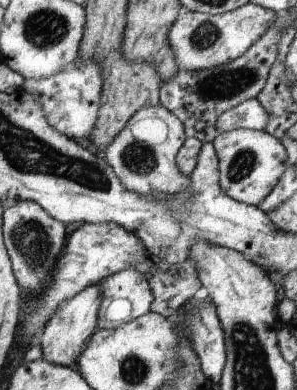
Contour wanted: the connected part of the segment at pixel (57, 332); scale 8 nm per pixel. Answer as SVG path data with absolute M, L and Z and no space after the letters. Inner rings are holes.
M101 282L90 285L90 287L78 293L70 301L60 305L58 311L52 315L52 319L48 321L48 325L46 325L41 337L44 358L58 365L76 368L80 355L87 347L87 343L99 329L99 312L103 303L104 287Z

